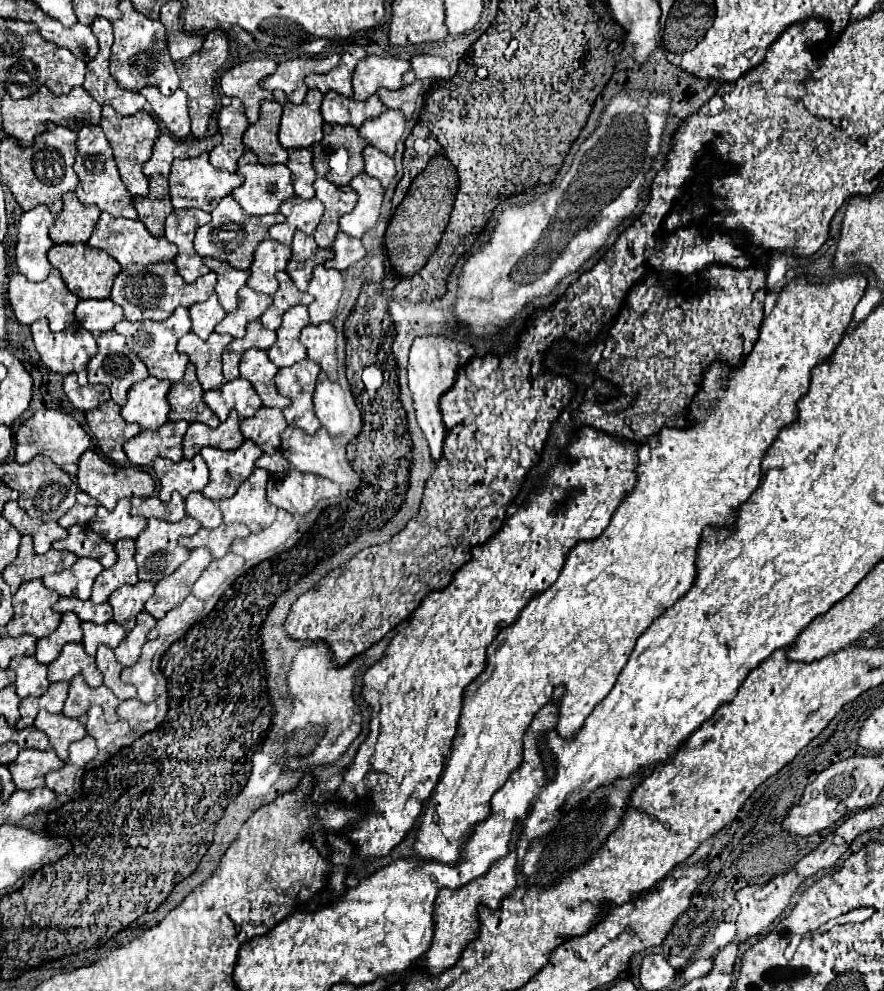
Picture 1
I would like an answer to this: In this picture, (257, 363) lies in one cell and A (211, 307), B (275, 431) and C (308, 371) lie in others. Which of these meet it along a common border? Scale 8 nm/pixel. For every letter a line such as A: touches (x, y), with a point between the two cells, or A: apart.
A: apart
B: touches (273, 407)
C: touches (279, 392)

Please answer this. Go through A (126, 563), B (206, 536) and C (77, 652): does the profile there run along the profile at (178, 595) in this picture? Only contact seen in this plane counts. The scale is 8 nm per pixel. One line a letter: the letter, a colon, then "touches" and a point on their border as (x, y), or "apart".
A: apart
B: touches (201, 546)
C: apart

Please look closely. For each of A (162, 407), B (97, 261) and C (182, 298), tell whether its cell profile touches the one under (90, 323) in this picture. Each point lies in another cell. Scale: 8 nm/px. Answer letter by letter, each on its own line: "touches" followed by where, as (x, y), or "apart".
A: apart
B: touches (94, 297)
C: touches (119, 306)

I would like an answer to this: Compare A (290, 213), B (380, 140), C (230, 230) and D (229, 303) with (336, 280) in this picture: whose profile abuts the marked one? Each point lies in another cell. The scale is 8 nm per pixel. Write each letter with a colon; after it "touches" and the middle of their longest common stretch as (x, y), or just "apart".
A: apart
B: apart
C: apart
D: apart

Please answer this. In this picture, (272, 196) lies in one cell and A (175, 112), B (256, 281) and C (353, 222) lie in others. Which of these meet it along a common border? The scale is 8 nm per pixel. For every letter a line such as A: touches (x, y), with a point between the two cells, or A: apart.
A: apart
B: apart
C: apart

